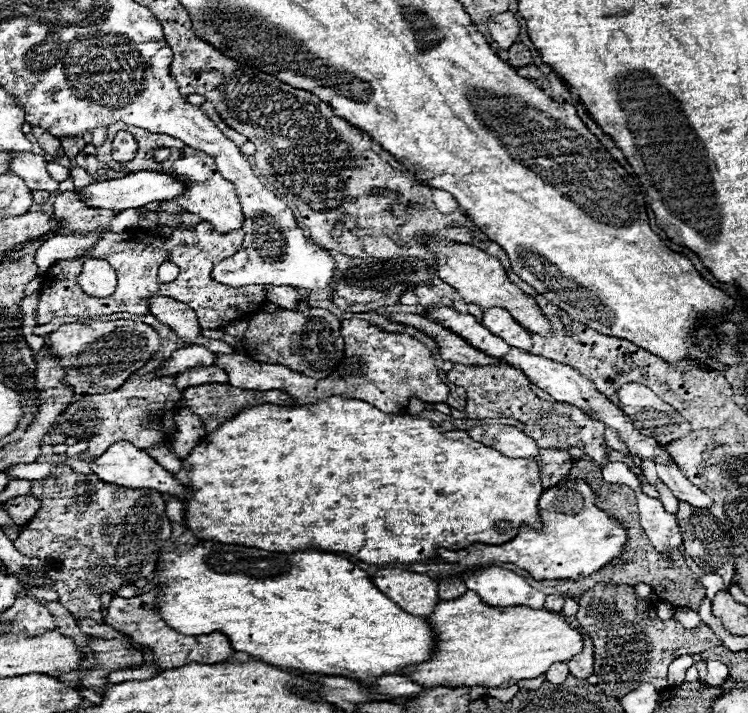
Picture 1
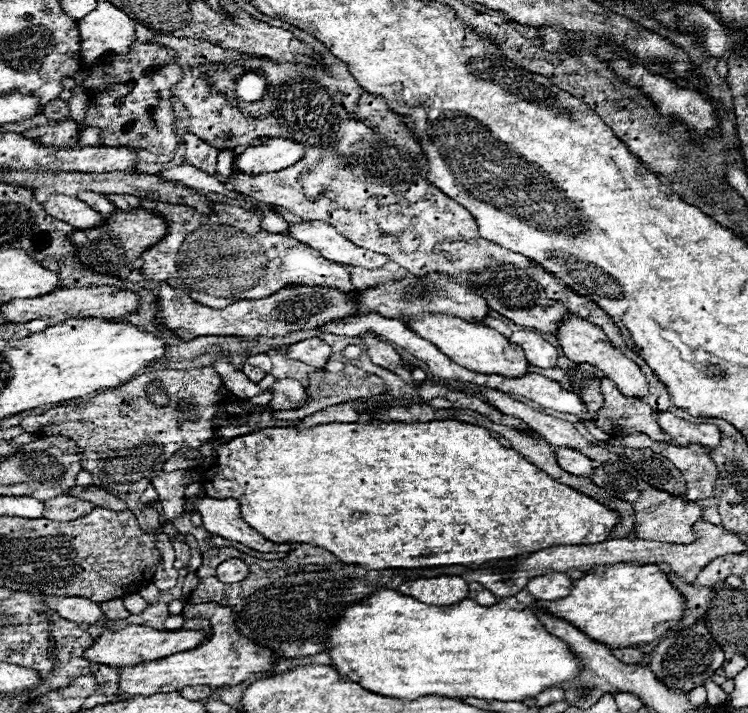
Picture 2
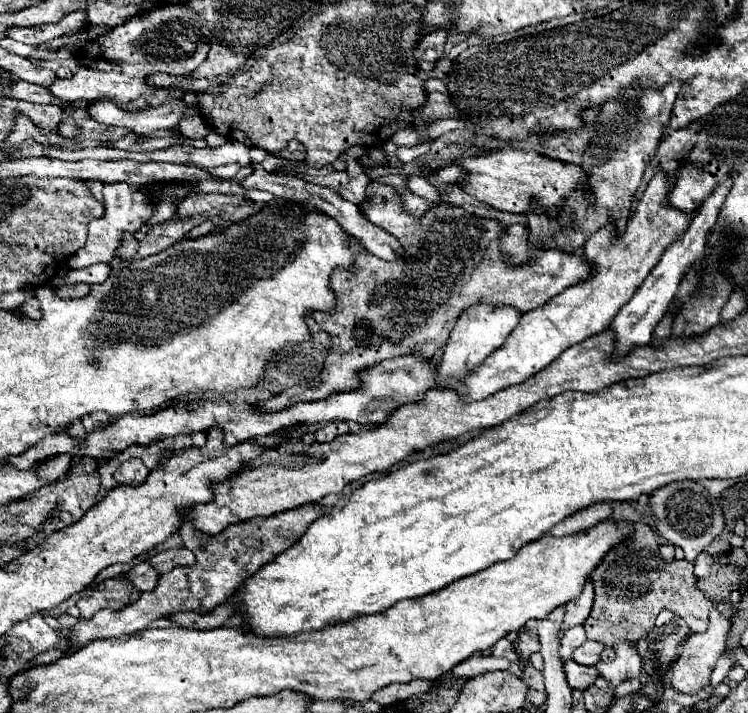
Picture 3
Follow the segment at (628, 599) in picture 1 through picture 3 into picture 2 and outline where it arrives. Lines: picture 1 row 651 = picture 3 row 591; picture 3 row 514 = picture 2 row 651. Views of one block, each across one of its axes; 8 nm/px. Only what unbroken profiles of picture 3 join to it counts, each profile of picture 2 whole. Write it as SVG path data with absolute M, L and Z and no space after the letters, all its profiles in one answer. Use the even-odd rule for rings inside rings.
M622 648L622 650L614 650L612 654L626 664L638 664L642 660L642 652L638 648Z

